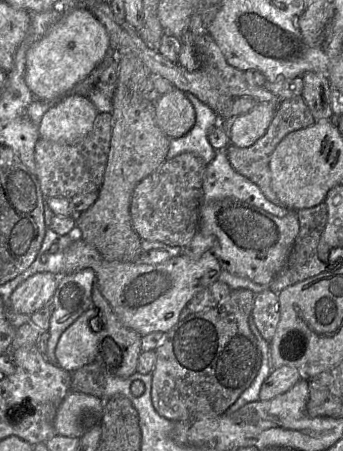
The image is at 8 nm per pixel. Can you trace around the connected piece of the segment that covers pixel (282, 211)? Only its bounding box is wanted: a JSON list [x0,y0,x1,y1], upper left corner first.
[201,147,288,218]

